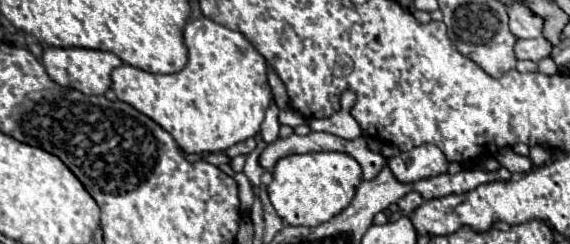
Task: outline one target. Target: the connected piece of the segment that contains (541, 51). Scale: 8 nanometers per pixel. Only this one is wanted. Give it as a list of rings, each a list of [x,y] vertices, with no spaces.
[[[534,38],[534,40],[516,40],[514,44],[514,54],[518,60],[542,60],[546,56],[550,56],[552,46],[546,38]]]

